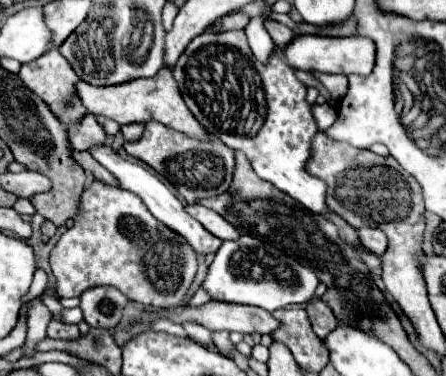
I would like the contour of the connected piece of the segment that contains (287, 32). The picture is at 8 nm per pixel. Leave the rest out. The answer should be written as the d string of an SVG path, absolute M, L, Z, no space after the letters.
M264 19L264 27L266 27L266 31L270 33L270 37L274 39L274 43L276 43L278 47L284 47L284 45L294 37L294 31L292 31L292 29L288 29L286 25L278 23L278 21Z

